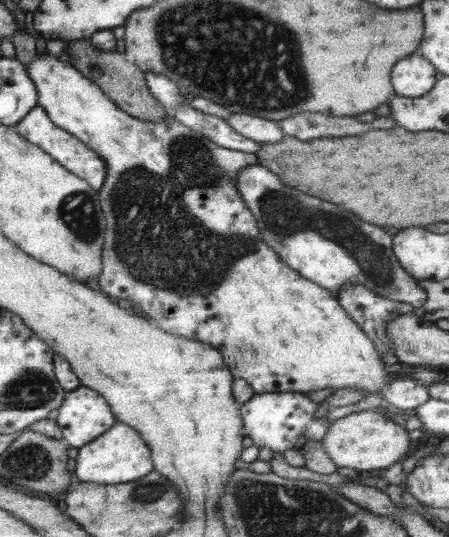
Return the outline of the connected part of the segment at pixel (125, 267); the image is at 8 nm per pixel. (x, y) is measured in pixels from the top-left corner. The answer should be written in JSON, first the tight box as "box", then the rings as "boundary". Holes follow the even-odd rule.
{"box":[26,52,431,411],"boundary":[[[48,52],[36,55],[36,57],[34,57],[34,59],[32,59],[32,61],[30,61],[30,63],[28,63],[28,66],[26,67],[28,76],[32,78],[35,87],[37,88],[38,105],[47,110],[48,116],[53,122],[59,125],[60,128],[63,128],[66,132],[72,133],[72,135],[76,136],[76,138],[84,141],[84,144],[87,144],[88,147],[96,151],[96,153],[98,153],[98,155],[103,157],[104,161],[106,161],[107,180],[103,184],[103,187],[99,188],[98,190],[102,213],[106,214],[106,212],[108,212],[108,216],[105,216],[107,222],[107,231],[106,235],[104,235],[105,243],[102,246],[101,272],[99,273],[99,276],[95,278],[95,281],[92,281],[94,282],[94,284],[98,284],[98,286],[100,286],[100,290],[102,290],[104,295],[109,296],[109,298],[115,301],[121,298],[130,300],[132,307],[140,308],[142,312],[145,312],[148,315],[149,320],[153,321],[153,323],[158,325],[161,329],[164,329],[164,331],[167,331],[172,335],[180,336],[189,340],[204,342],[204,344],[211,345],[213,348],[218,349],[221,353],[223,353],[223,359],[228,363],[228,367],[231,368],[231,372],[235,375],[235,378],[242,378],[246,380],[246,382],[248,382],[248,384],[254,389],[254,392],[258,394],[268,392],[302,392],[304,394],[307,394],[309,392],[317,390],[339,391],[342,390],[342,388],[360,388],[360,390],[364,390],[364,392],[366,392],[366,397],[369,394],[380,394],[380,396],[382,396],[381,400],[383,402],[383,405],[389,410],[395,411],[396,409],[405,409],[410,411],[414,410],[415,408],[422,407],[423,404],[427,402],[431,394],[428,394],[426,386],[422,386],[422,384],[420,384],[418,380],[414,380],[414,378],[410,378],[410,376],[408,375],[400,376],[400,378],[390,378],[390,374],[388,374],[389,370],[386,370],[386,363],[382,362],[382,358],[380,358],[381,354],[379,350],[375,348],[374,342],[370,337],[367,336],[366,333],[363,332],[363,330],[359,327],[359,324],[356,324],[355,319],[347,312],[347,310],[343,308],[343,305],[339,303],[338,296],[334,292],[332,292],[328,288],[323,288],[322,285],[316,284],[314,281],[307,280],[306,277],[302,276],[298,272],[295,272],[295,270],[292,269],[290,265],[286,264],[286,262],[284,262],[282,258],[278,256],[278,254],[276,254],[275,250],[272,249],[271,246],[266,244],[266,242],[263,240],[260,226],[258,224],[258,219],[256,218],[255,214],[247,208],[246,201],[243,200],[242,193],[239,192],[239,188],[237,187],[237,180],[239,180],[240,172],[242,172],[242,170],[244,170],[244,168],[246,167],[259,164],[258,157],[254,153],[240,152],[238,150],[222,148],[222,146],[218,146],[215,141],[210,140],[210,138],[206,136],[202,136],[202,134],[200,134],[200,132],[196,132],[195,129],[188,128],[187,125],[182,124],[182,122],[176,120],[173,116],[166,118],[166,120],[160,120],[160,122],[148,122],[140,120],[139,117],[134,117],[131,115],[131,113],[124,112],[124,110],[121,109],[119,105],[117,105],[115,101],[113,101],[111,97],[109,97],[107,93],[105,93],[103,89],[100,88],[99,84],[96,84],[95,81],[93,81],[91,78],[84,76],[83,73],[81,73],[79,69],[75,67],[75,65],[71,65],[68,60],[62,61],[54,55],[50,55],[50,53]],[[162,224],[164,224],[164,226],[168,228],[168,236],[170,236],[172,240],[162,240],[162,228],[164,228]]]}

